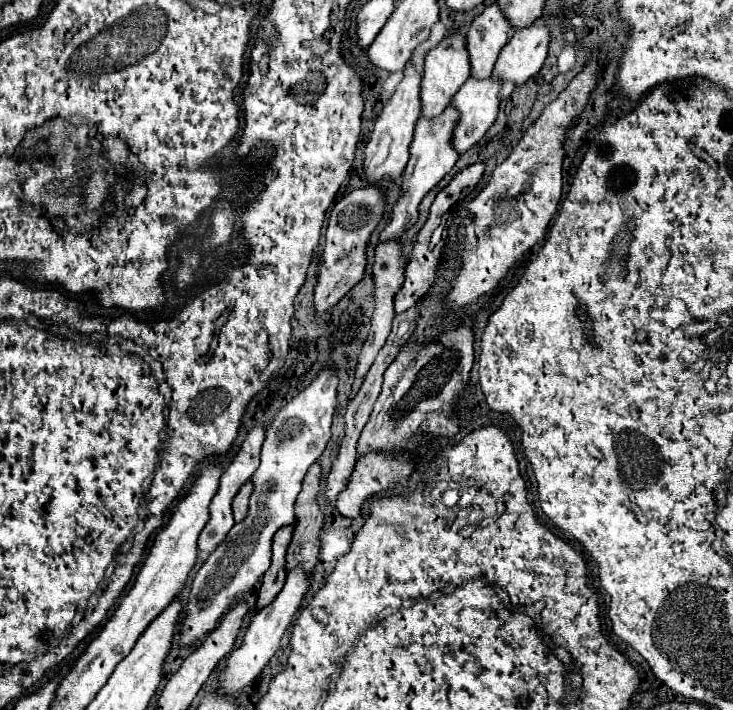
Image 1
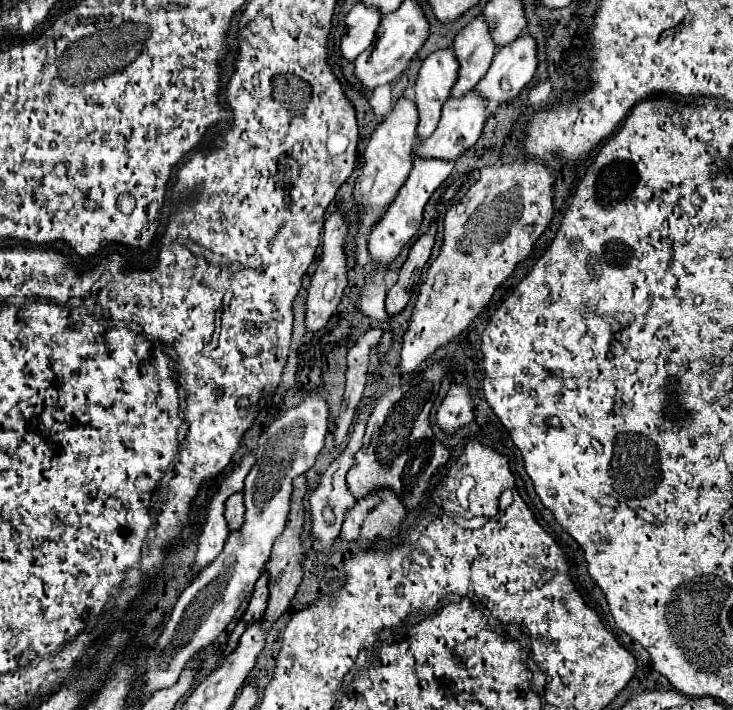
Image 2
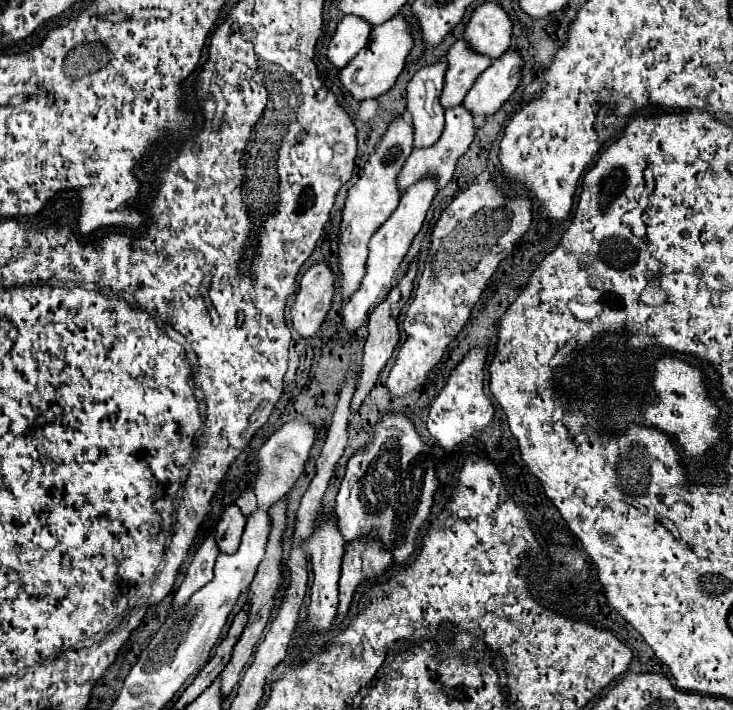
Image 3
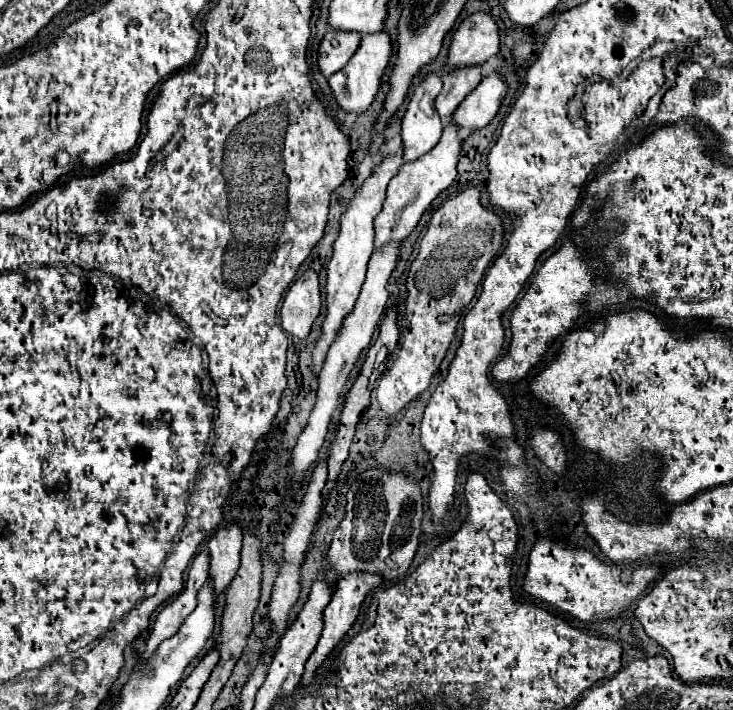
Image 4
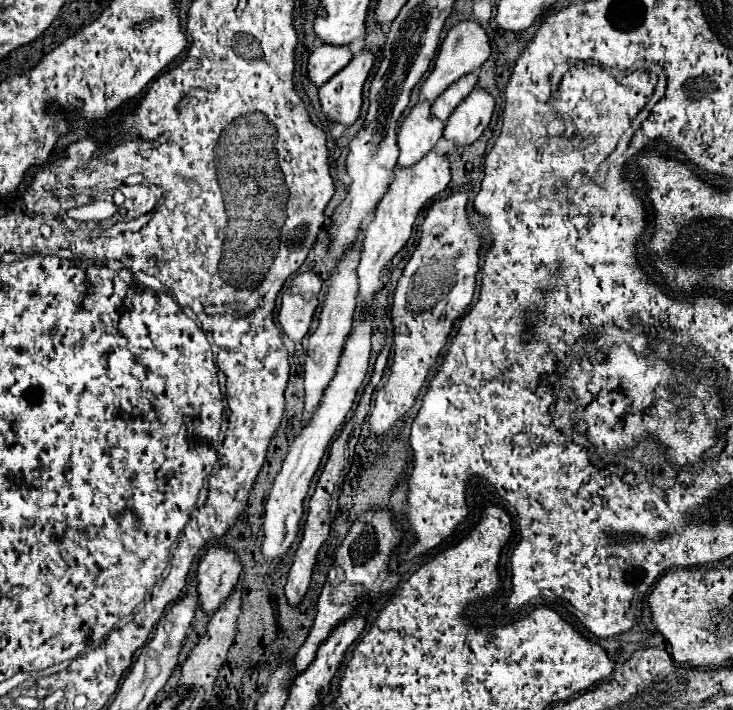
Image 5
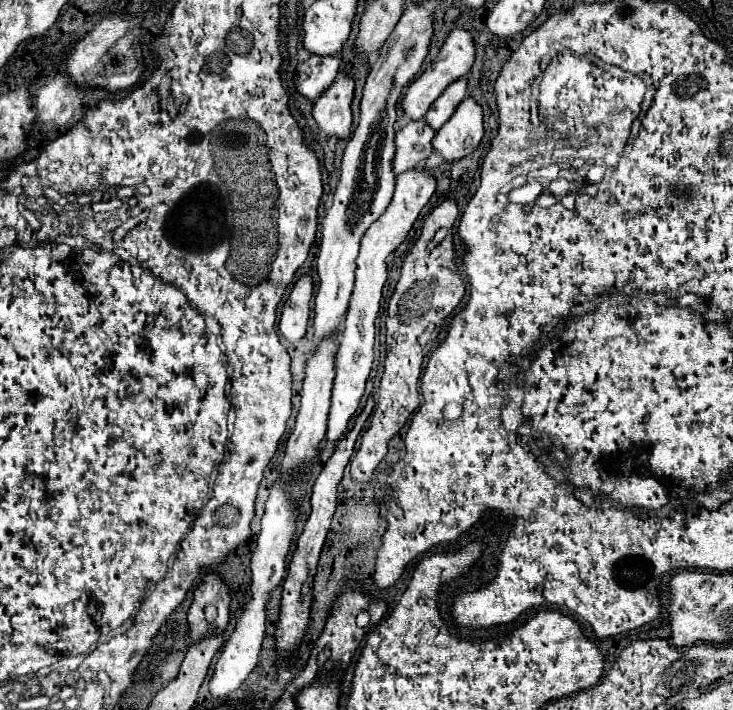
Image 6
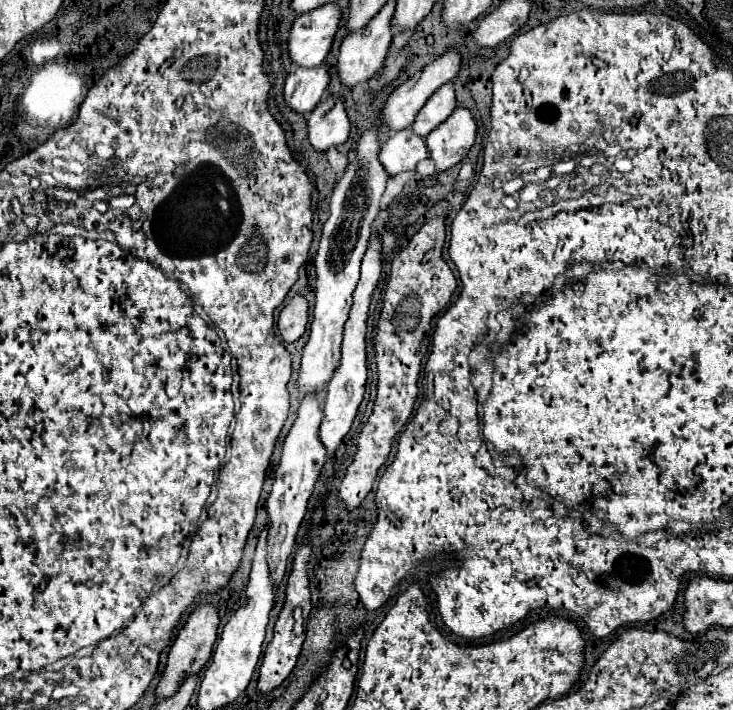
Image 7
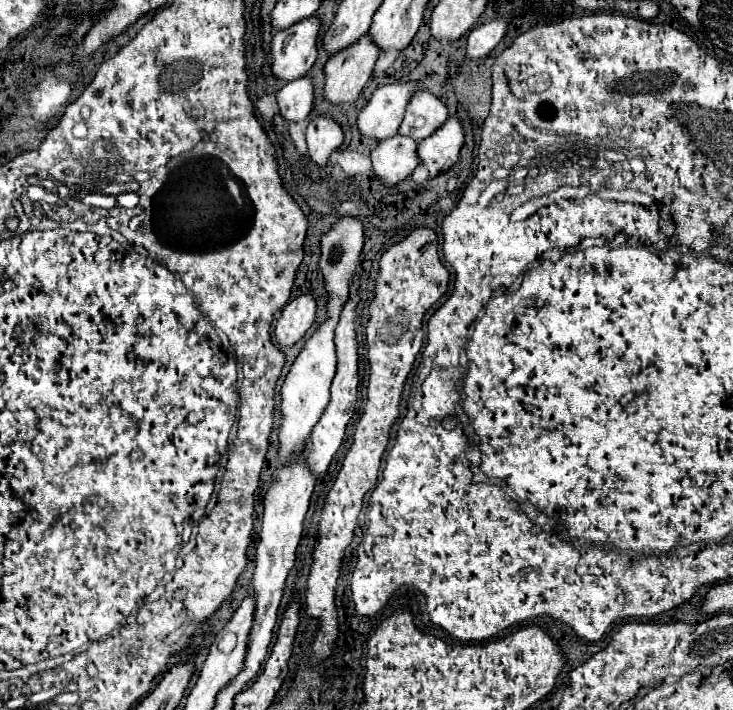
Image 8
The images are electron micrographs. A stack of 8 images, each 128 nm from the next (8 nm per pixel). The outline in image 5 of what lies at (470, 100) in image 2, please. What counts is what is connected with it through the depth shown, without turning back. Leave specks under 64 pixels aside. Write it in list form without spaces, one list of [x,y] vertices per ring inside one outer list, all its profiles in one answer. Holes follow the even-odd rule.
[[[430,150],[420,162],[414,166],[406,168],[396,168],[394,170],[394,180],[392,186],[388,188],[388,194],[380,200],[380,206],[376,208],[374,218],[366,226],[366,238],[364,238],[364,248],[362,248],[362,258],[358,266],[358,278],[360,278],[360,300],[370,302],[376,290],[380,288],[380,270],[392,260],[394,254],[402,250],[402,246],[408,242],[412,234],[414,220],[418,218],[420,210],[424,204],[434,198],[438,192],[446,190],[450,182],[450,160],[446,154],[440,154],[436,150]]]

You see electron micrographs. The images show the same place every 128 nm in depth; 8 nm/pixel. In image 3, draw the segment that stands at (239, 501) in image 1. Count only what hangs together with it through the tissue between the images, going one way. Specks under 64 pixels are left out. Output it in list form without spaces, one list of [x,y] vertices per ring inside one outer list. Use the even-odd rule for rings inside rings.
[[[230,504],[222,512],[220,522],[216,524],[216,542],[218,542],[218,548],[222,552],[232,554],[238,550],[240,538],[244,532],[244,524],[246,524],[246,518],[236,504]]]

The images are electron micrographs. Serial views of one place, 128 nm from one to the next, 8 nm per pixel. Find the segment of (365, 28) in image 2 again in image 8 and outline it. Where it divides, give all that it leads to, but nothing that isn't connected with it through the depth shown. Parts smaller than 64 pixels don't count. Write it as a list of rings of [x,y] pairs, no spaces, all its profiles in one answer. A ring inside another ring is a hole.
[[[310,76],[288,82],[276,92],[280,114],[290,122],[308,120],[314,108],[314,82]]]

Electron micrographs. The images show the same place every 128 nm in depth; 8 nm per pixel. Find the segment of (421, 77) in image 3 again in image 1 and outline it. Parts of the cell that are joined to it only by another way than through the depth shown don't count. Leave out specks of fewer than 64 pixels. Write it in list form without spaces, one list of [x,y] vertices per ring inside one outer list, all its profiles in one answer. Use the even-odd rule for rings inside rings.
[[[454,30],[426,54],[424,78],[422,78],[422,90],[420,90],[422,114],[426,118],[434,118],[442,114],[442,110],[450,104],[452,94],[460,90],[460,86],[466,82],[468,76],[470,76],[470,66],[468,66],[468,48],[464,46],[464,34],[460,30]]]

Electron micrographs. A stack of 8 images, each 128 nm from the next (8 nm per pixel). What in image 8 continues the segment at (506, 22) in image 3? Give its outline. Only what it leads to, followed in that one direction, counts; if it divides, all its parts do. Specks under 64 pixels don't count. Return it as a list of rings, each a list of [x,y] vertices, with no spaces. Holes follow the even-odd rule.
[[[418,82],[380,86],[368,100],[366,108],[358,114],[360,132],[378,140],[394,136],[404,118],[404,106],[408,106],[412,94],[418,90]]]

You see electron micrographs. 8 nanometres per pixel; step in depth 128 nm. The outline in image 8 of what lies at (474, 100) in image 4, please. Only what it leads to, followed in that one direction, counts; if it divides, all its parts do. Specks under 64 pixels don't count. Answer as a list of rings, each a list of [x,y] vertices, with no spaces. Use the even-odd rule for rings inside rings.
[[[450,116],[440,130],[430,134],[418,144],[418,156],[422,164],[430,170],[430,178],[436,178],[438,174],[450,170],[458,158],[460,150],[464,146],[464,128],[462,120],[458,116]]]

